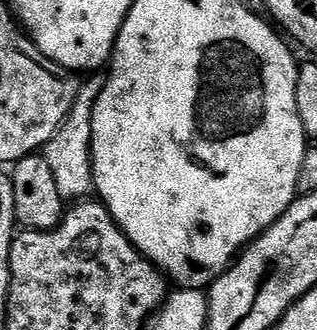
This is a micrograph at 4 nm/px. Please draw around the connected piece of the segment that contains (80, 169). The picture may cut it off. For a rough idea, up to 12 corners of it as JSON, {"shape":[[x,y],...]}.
{"shape":[[106,77],[79,84],[76,103],[46,144],[66,203],[95,192],[92,115]]}

